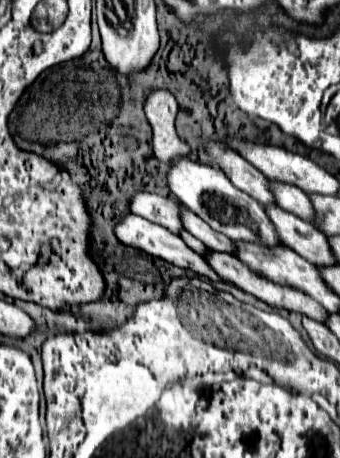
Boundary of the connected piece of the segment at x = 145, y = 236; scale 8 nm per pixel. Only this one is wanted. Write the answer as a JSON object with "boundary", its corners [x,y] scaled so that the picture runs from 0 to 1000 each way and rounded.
{"boundary":[[[385,463],[362,467],[362,476],[338,489],[338,515],[350,520],[350,528],[362,528],[362,533],[374,533],[374,537],[391,537],[391,541],[403,541],[403,546],[415,546],[415,550],[432,550],[432,555],[444,555],[444,559],[462,559],[462,563],[474,563],[474,568],[485,568],[485,572],[503,572],[503,576],[515,576],[515,581],[550,585],[550,590],[562,590],[562,594],[574,594],[574,598],[585,598],[585,603],[609,603],[609,607],[626,611],[626,616],[650,611],[650,607],[615,585],[615,576],[609,576],[585,555],[574,555],[521,511],[509,511],[509,507],[497,507],[491,498],[479,498],[479,493],[468,493],[468,489],[450,489],[450,485],[415,476],[415,472],[403,472],[403,467],[385,467]]]}

